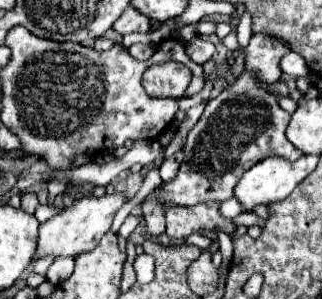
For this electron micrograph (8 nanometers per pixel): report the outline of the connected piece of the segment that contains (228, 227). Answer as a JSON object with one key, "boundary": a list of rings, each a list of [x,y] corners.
{"boundary":[[[199,203],[195,207],[169,207],[165,213],[167,235],[171,239],[187,239],[193,233],[211,231],[211,233],[235,233],[233,219],[223,219],[219,203]]]}

